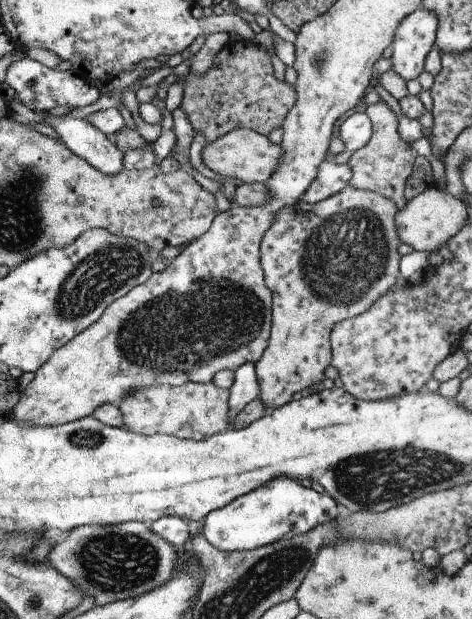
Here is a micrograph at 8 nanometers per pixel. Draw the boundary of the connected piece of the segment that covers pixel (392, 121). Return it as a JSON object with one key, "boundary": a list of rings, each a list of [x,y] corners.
{"boundary":[[[381,100],[367,105],[364,113],[370,118],[372,135],[366,145],[350,155],[347,164],[351,167],[351,178],[347,185],[387,197],[395,203],[397,211],[400,211],[402,205],[406,203],[402,190],[412,171],[415,154],[409,143],[400,137],[397,130],[397,117],[391,107]]]}

